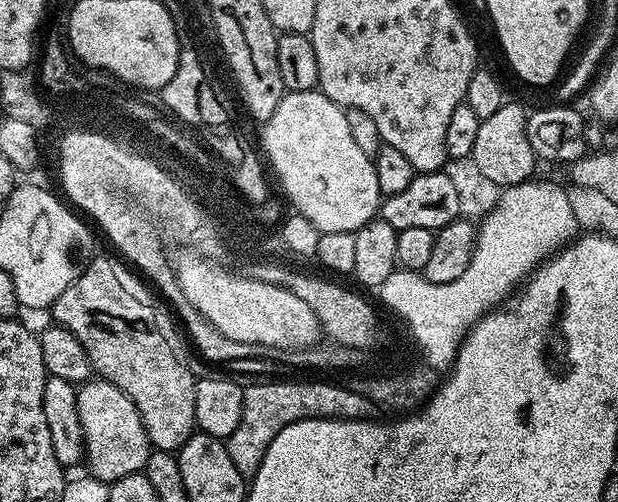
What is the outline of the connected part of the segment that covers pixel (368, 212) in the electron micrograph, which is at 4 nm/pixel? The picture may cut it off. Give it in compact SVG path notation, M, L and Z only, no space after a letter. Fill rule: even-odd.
M319 89L315 90L290 90L285 93L284 99L278 104L278 108L274 108L274 116L270 116L268 122L263 123L264 130L264 154L268 157L268 162L272 165L272 170L276 173L276 178L280 181L280 186L284 189L286 197L292 201L291 209L295 213L306 216L306 220L310 220L310 224L314 224L314 228L318 228L321 234L326 232L350 232L355 234L361 230L366 223L371 222L377 217L382 195L378 188L378 172L376 171L376 163L366 152L362 152L362 148L358 148L358 144L354 144L354 136L350 132L350 124L346 124L346 116L344 115L345 107L340 106L334 100L330 100Z

